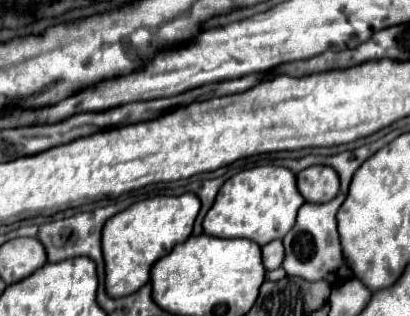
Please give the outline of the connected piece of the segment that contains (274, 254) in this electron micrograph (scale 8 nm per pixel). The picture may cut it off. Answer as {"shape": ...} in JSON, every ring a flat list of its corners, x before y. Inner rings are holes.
{"shape":[[273,241,261,247,261,257,263,257,263,267,267,271,273,271,277,267,281,267,283,263,283,243,281,241]]}

